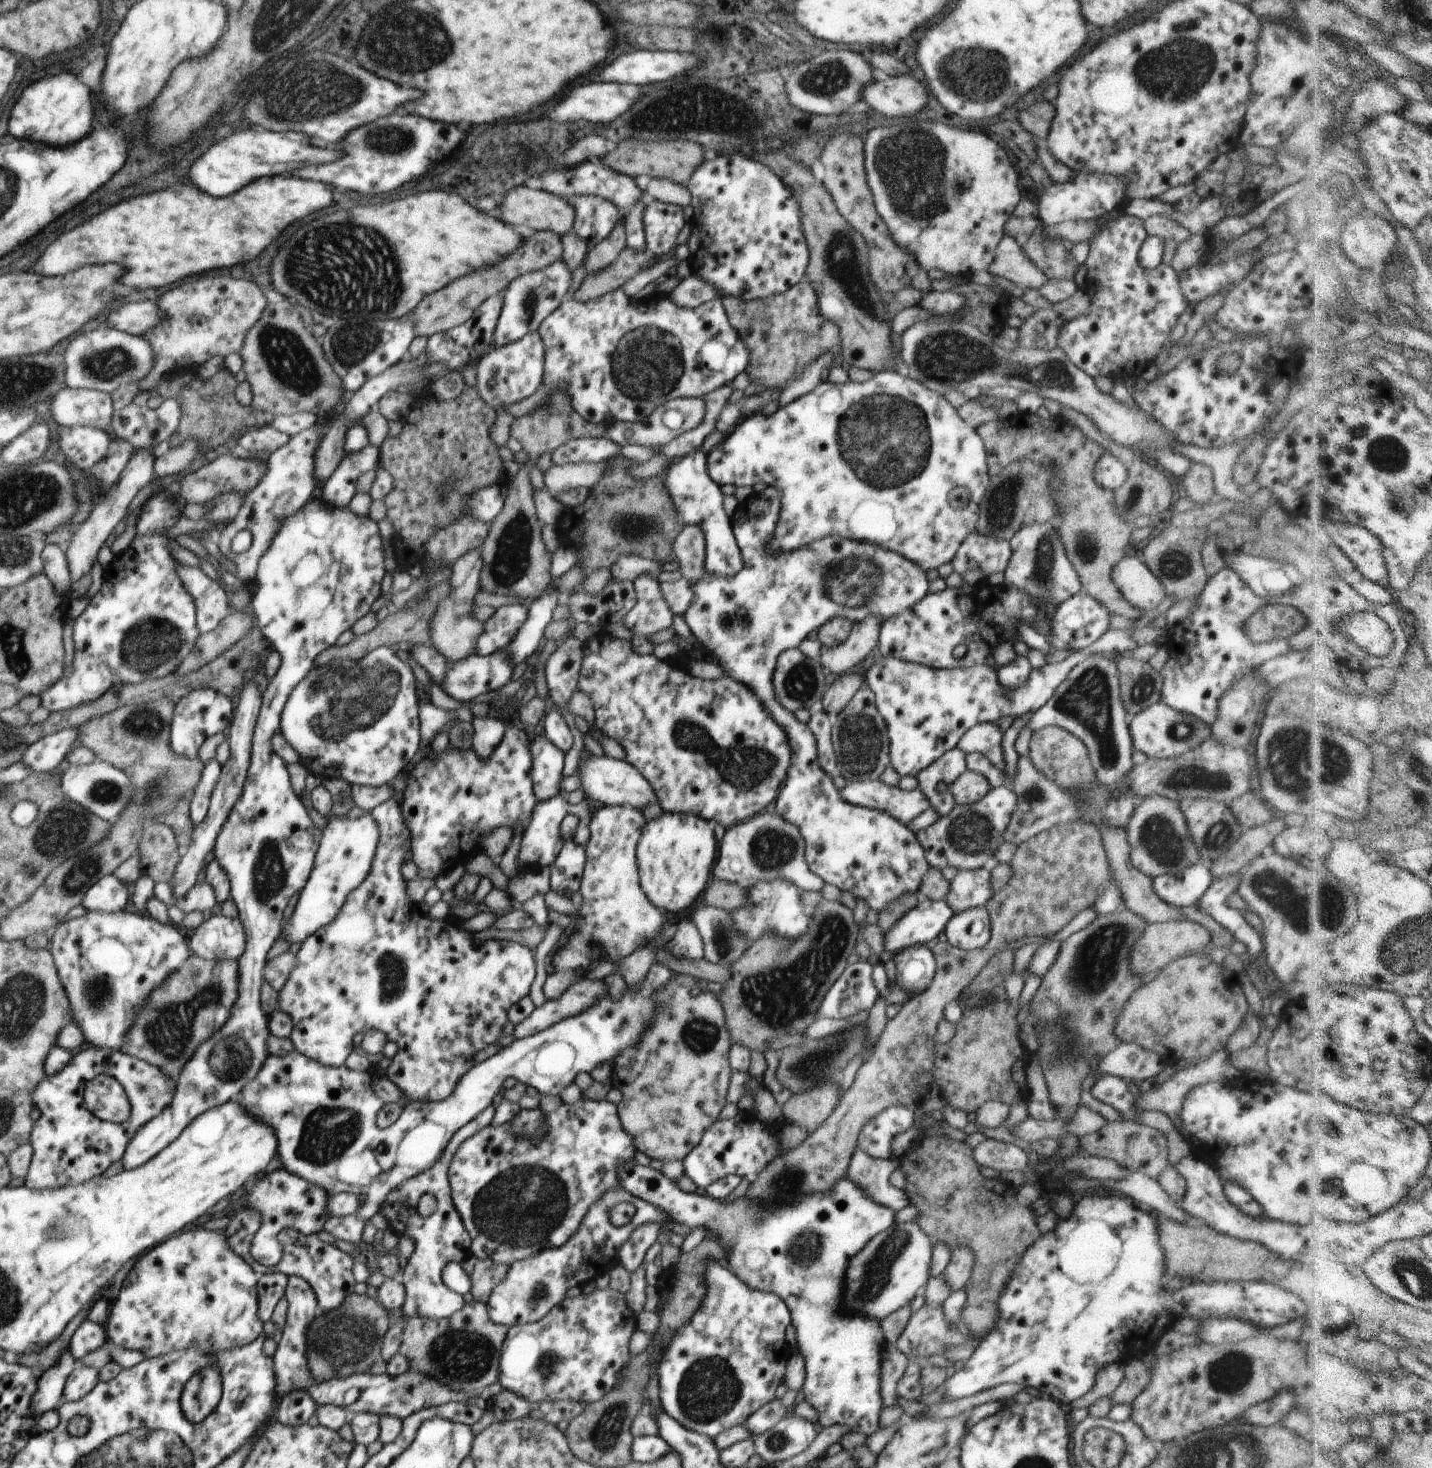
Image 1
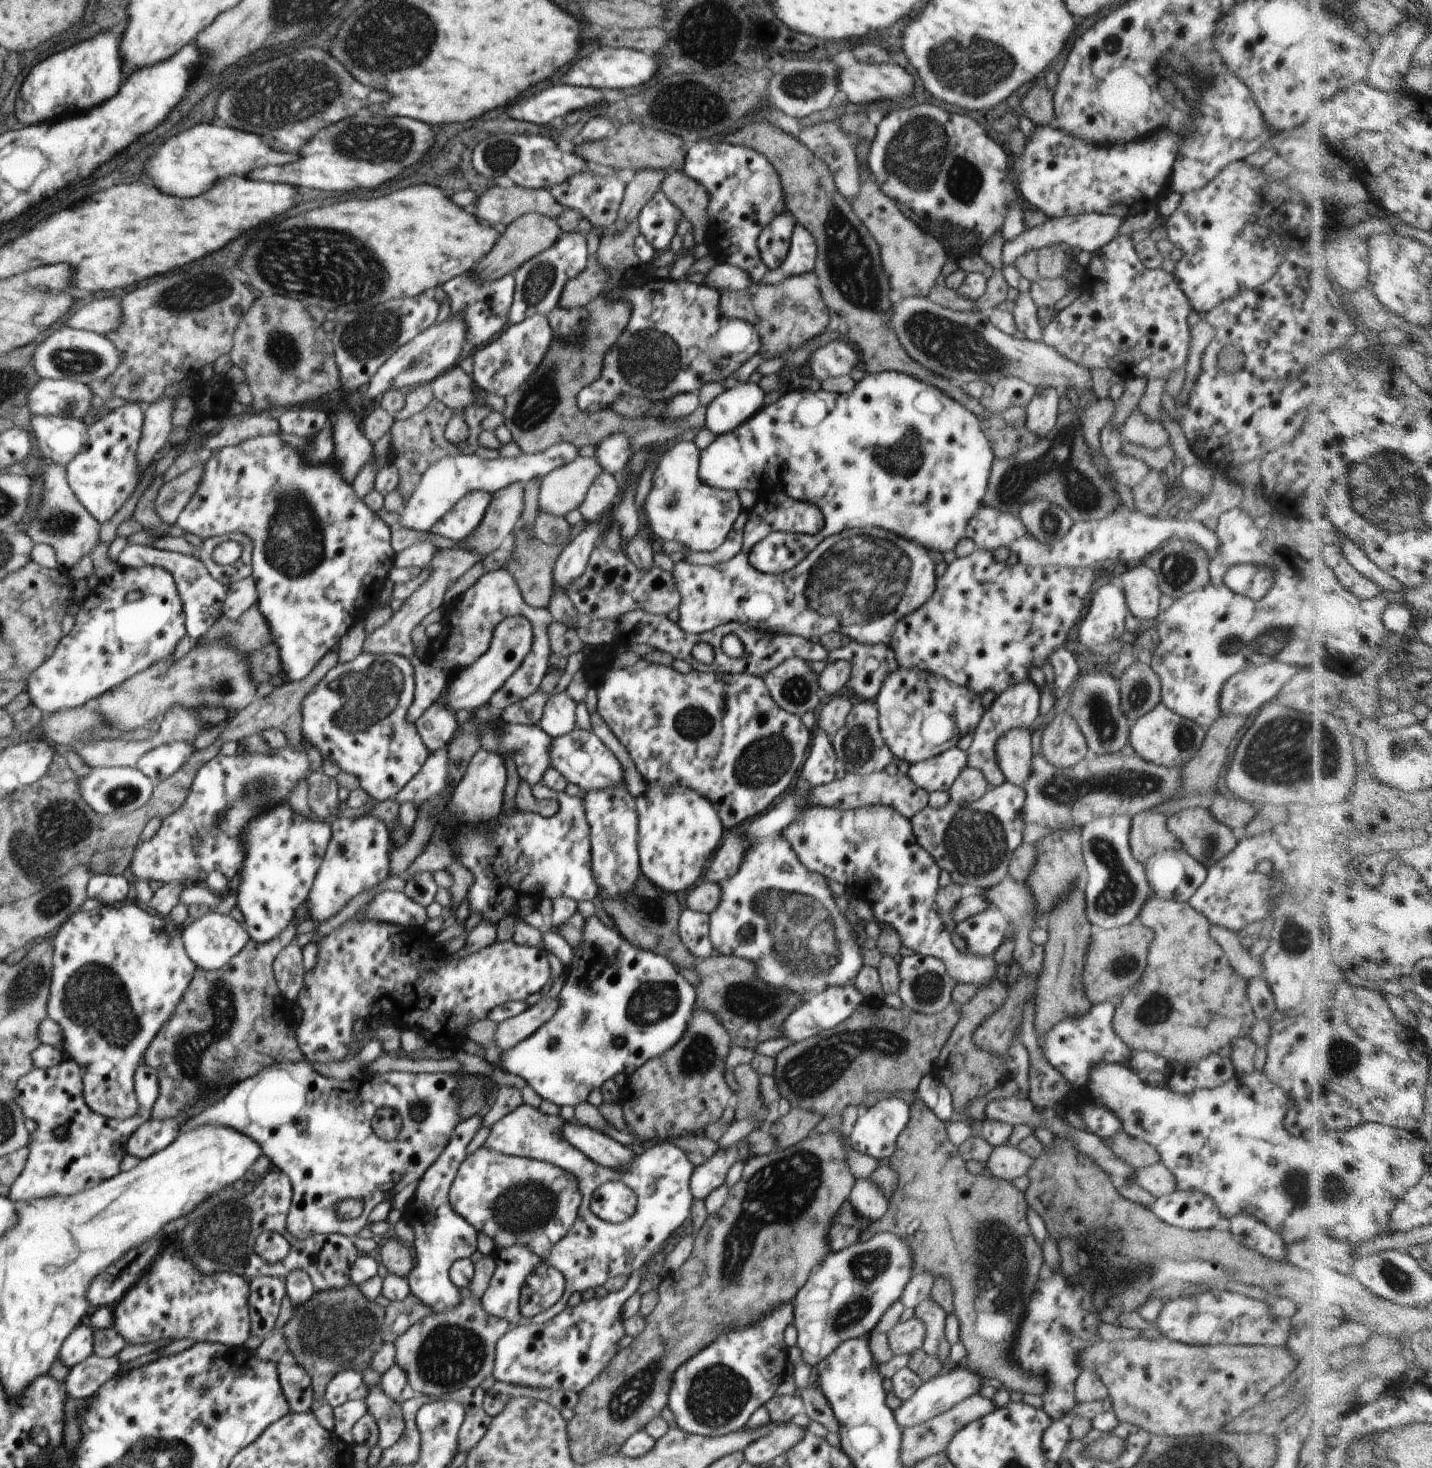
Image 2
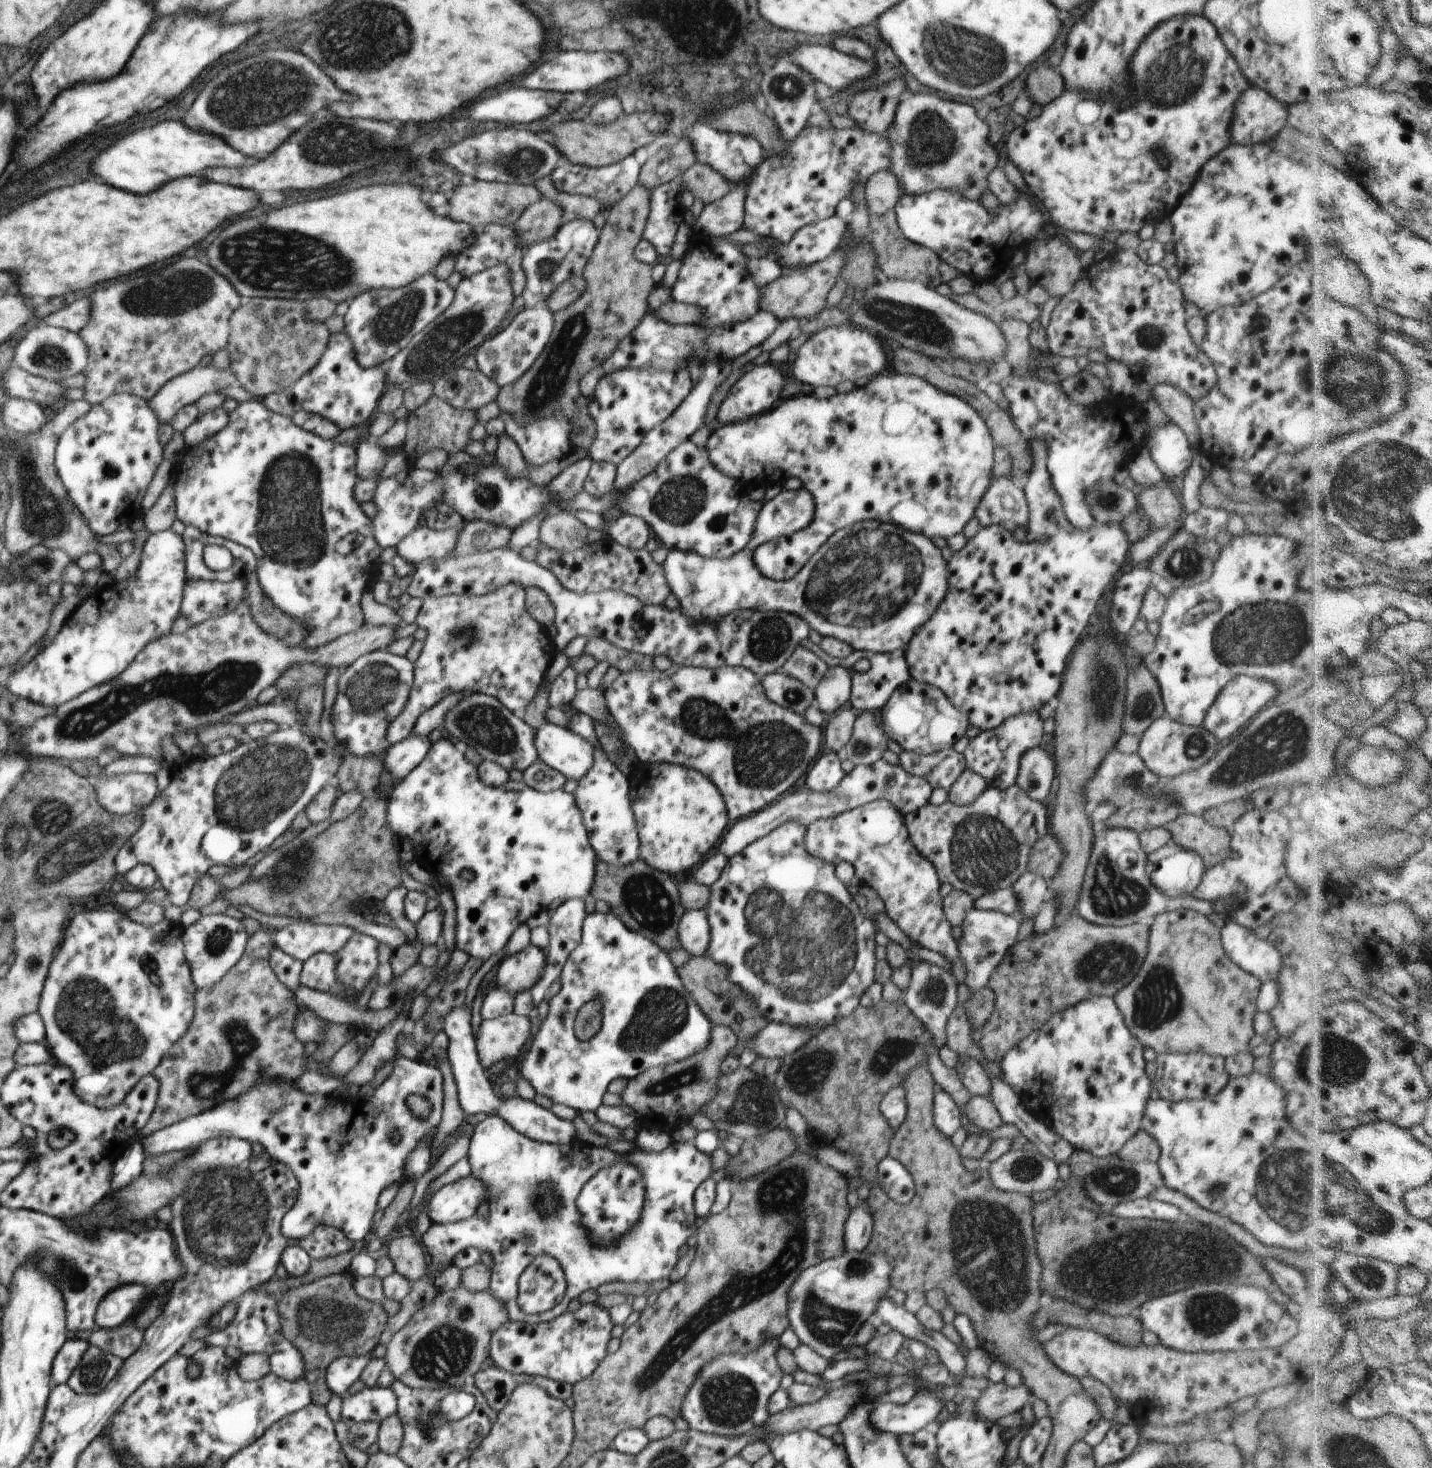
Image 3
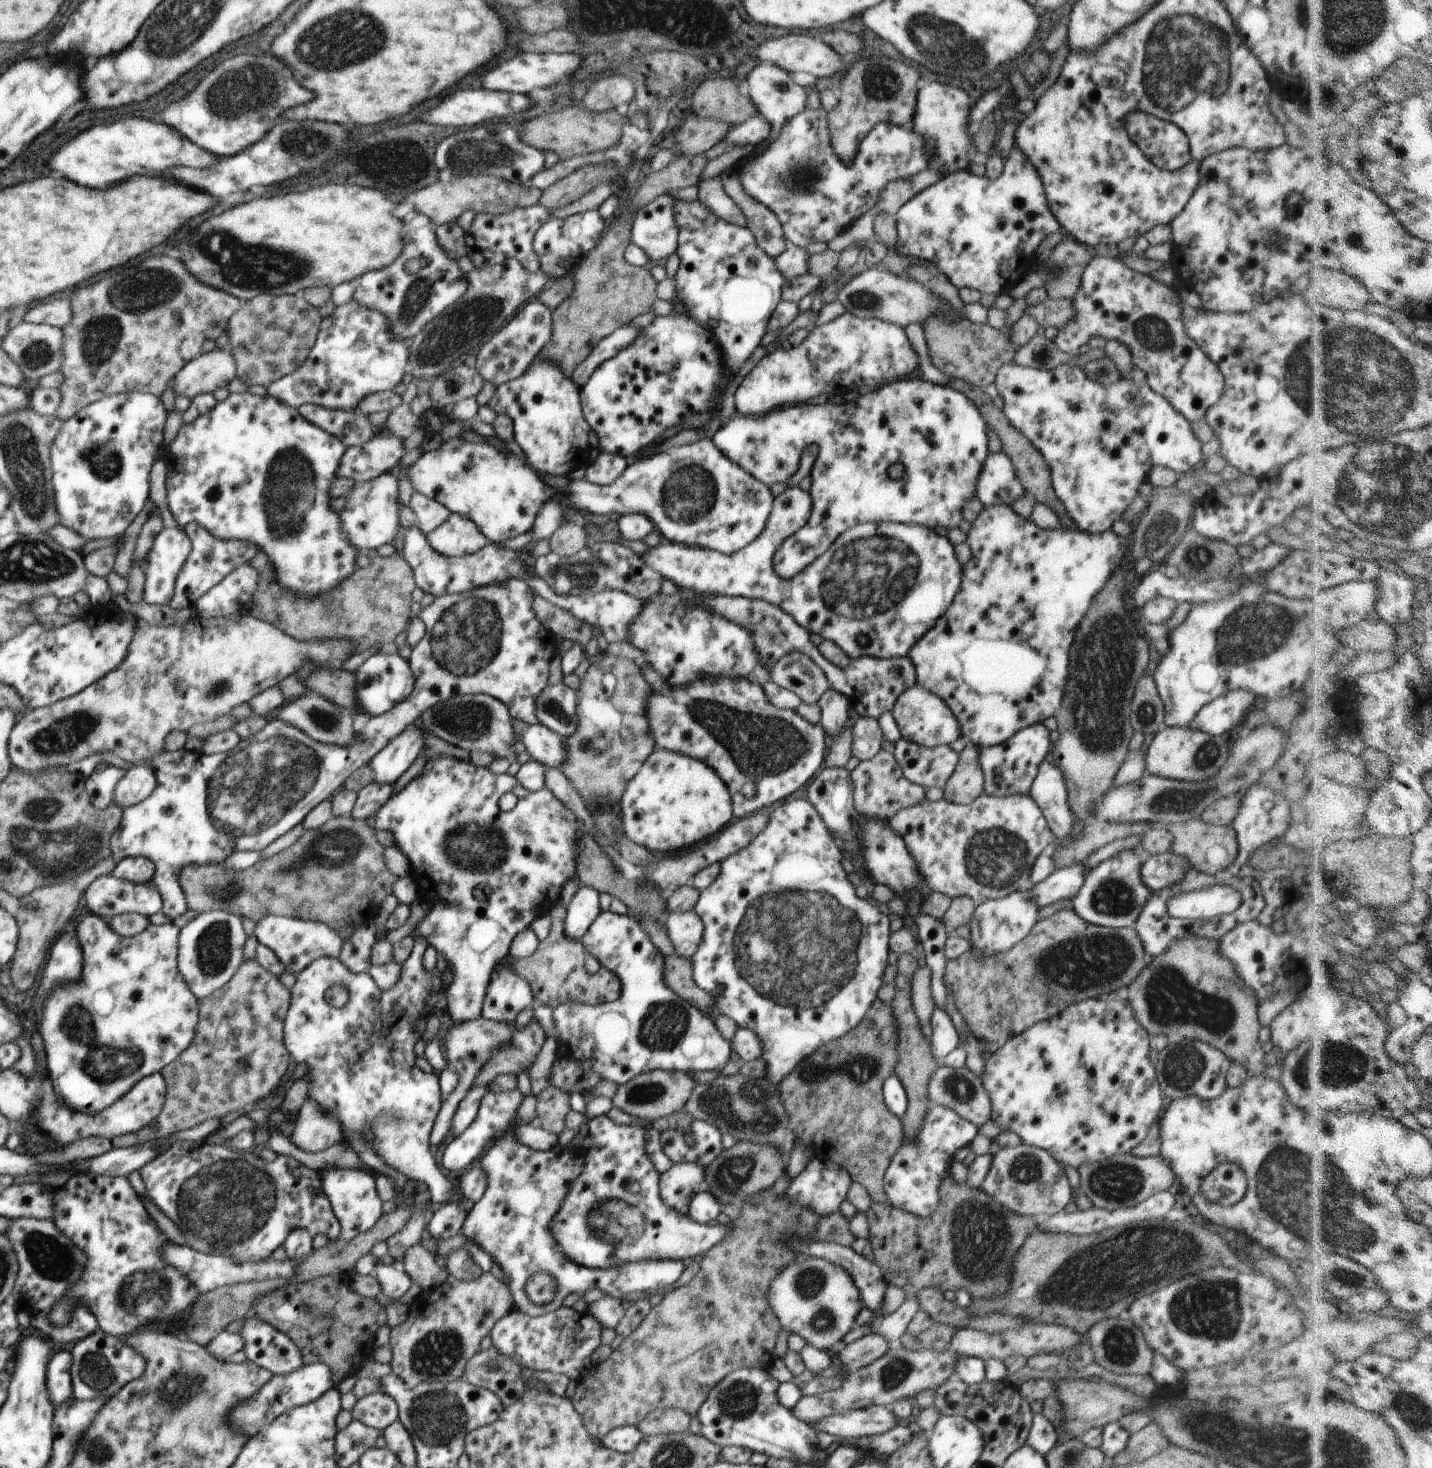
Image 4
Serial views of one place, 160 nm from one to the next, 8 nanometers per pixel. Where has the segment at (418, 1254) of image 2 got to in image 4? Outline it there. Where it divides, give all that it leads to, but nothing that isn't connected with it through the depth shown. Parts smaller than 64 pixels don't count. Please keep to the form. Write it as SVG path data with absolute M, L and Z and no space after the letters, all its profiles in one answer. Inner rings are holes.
M515 1127L510 1128L499 1139L496 1139L481 1156L480 1166L486 1174L488 1184L480 1201L473 1204L473 1207L469 1210L469 1215L465 1216L459 1235L480 1246L491 1256L493 1262L502 1268L503 1280L508 1285L515 1302L514 1310L537 1317L562 1308L564 1298L568 1294L574 1294L574 1292L583 1294L590 1289L600 1289L606 1295L621 1298L621 1296L630 1294L630 1292L646 1292L647 1290L664 1288L664 1286L672 1286L678 1280L686 1263L676 1259L646 1259L645 1261L626 1263L625 1266L620 1265L609 1269L588 1268L570 1260L562 1247L556 1242L550 1227L553 1224L554 1217L562 1208L571 1183L582 1172L585 1165L586 1150L578 1144L570 1147L556 1144L547 1151L534 1150L521 1144L516 1139L515 1131ZM684 1161L673 1163L668 1170L660 1173L659 1187L661 1199L676 1213L689 1214L692 1197L704 1190L705 1166ZM542 1272L557 1280L557 1290L550 1303L536 1305L530 1302L529 1297L526 1296L525 1282L531 1274Z

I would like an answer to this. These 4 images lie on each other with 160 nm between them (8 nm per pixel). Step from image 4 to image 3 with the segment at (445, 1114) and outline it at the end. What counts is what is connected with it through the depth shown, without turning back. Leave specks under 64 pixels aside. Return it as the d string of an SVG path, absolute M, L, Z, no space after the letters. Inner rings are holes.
M515 1013L481 1022L475 1038L480 1064L492 1066L507 1059L517 1059L520 1049L530 1038L532 1023L528 1015Z

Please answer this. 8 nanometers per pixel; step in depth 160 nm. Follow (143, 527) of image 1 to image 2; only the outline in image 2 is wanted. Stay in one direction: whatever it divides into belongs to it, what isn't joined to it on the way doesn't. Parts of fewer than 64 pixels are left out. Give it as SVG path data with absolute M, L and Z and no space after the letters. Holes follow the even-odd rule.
M121 567L110 578L100 580L79 606L71 633L62 637L55 653L27 678L26 691L32 704L45 715L67 711L88 701L93 702L125 680L168 660L178 642L187 634L183 606L173 576L162 567Z

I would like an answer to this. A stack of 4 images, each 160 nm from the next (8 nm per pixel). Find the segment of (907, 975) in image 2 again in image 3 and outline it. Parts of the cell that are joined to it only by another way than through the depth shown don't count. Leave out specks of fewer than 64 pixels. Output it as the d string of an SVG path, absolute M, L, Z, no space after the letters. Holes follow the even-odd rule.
M919 960L912 968L908 986L902 1000L906 1006L923 1022L931 1032L938 1050L946 1045L946 1021L957 1003L957 980L950 971L937 964Z

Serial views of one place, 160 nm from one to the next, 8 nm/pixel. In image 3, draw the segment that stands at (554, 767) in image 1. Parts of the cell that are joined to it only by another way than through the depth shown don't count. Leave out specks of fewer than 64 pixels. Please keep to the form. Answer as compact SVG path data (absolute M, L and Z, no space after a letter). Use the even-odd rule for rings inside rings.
M472 693L465 696L444 719L442 729L451 736L459 746L475 747L483 760L497 762L507 771L524 772L530 765L533 765L539 758L537 748L535 747L535 733L521 715L508 710L497 698L485 695L484 693Z

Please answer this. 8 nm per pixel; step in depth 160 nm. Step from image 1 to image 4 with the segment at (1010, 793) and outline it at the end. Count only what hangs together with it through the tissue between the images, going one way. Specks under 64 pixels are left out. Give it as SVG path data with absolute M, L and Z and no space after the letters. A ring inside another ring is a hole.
M983 792L969 805L957 805L956 803L948 802L944 798L937 801L929 801L926 799L916 806L898 811L888 822L894 830L897 830L902 835L907 849L910 851L912 858L917 862L917 867L919 873L923 876L925 886L928 887L930 891L941 892L951 898L970 897L976 905L984 901L1004 898L1016 891L1026 891L1031 885L1029 876L1032 865L1036 862L1038 855L1046 850L1046 848L1051 847L1053 841L1056 839L1055 834L1050 830L1037 802L1034 802L1034 799L1029 794L1025 795L1020 793L1001 797L1000 795L987 795Z

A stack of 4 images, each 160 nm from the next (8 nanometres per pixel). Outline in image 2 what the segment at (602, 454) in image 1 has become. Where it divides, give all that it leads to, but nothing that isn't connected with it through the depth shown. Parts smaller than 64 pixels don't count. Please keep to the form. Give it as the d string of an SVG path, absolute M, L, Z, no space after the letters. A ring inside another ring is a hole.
M568 441L552 445L550 448L543 450L541 453L534 453L531 455L520 454L518 457L505 458L499 457L495 460L483 460L478 456L472 455L456 455L447 456L436 461L429 469L422 475L418 488L412 493L409 501L404 502L403 509L400 509L400 524L394 528L409 528L410 530L422 530L430 532L432 526L456 504L463 496L469 494L470 491L488 491L495 493L500 489L506 488L514 483L527 483L534 476L543 477L551 473L554 469L563 467L564 465L574 462L579 457L578 451L580 447Z

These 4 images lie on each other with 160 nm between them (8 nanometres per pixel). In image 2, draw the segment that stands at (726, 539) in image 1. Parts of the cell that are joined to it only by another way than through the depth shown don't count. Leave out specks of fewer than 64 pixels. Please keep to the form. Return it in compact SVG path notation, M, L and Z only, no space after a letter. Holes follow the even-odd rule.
M694 441L681 442L663 454L654 472L652 488L645 498L644 510L654 536L681 542L690 551L710 552L726 540L742 506L736 491L717 489L701 481L700 455L701 450Z

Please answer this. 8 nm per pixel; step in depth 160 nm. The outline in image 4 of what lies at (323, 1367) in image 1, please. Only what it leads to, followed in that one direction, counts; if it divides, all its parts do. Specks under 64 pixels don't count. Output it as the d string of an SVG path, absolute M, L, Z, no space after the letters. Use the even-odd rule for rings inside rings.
M338 1275L278 1289L255 1303L251 1313L287 1334L297 1344L304 1364L326 1363L332 1373L332 1388L338 1388L345 1377L356 1374L364 1360L370 1360L376 1347L376 1331L387 1324L385 1306L376 1299L360 1296Z

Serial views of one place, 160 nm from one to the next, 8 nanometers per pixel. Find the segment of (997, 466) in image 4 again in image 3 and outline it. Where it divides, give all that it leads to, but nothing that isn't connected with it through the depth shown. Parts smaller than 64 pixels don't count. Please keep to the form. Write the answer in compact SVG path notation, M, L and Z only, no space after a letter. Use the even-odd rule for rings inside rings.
M1004 477L994 479L990 483L990 486L986 489L980 504L975 510L975 516L979 520L982 528L999 525L1011 533L1013 533L1016 528L1027 528L1028 515L1027 502L1021 481Z

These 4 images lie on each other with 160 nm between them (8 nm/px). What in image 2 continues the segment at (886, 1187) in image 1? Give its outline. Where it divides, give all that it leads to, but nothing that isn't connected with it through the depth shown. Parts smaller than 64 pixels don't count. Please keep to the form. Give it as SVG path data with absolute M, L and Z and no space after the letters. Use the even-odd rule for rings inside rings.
M859 1178L851 1187L848 1202L855 1213L867 1220L867 1224L884 1216L888 1210L888 1199L878 1185L870 1179Z

